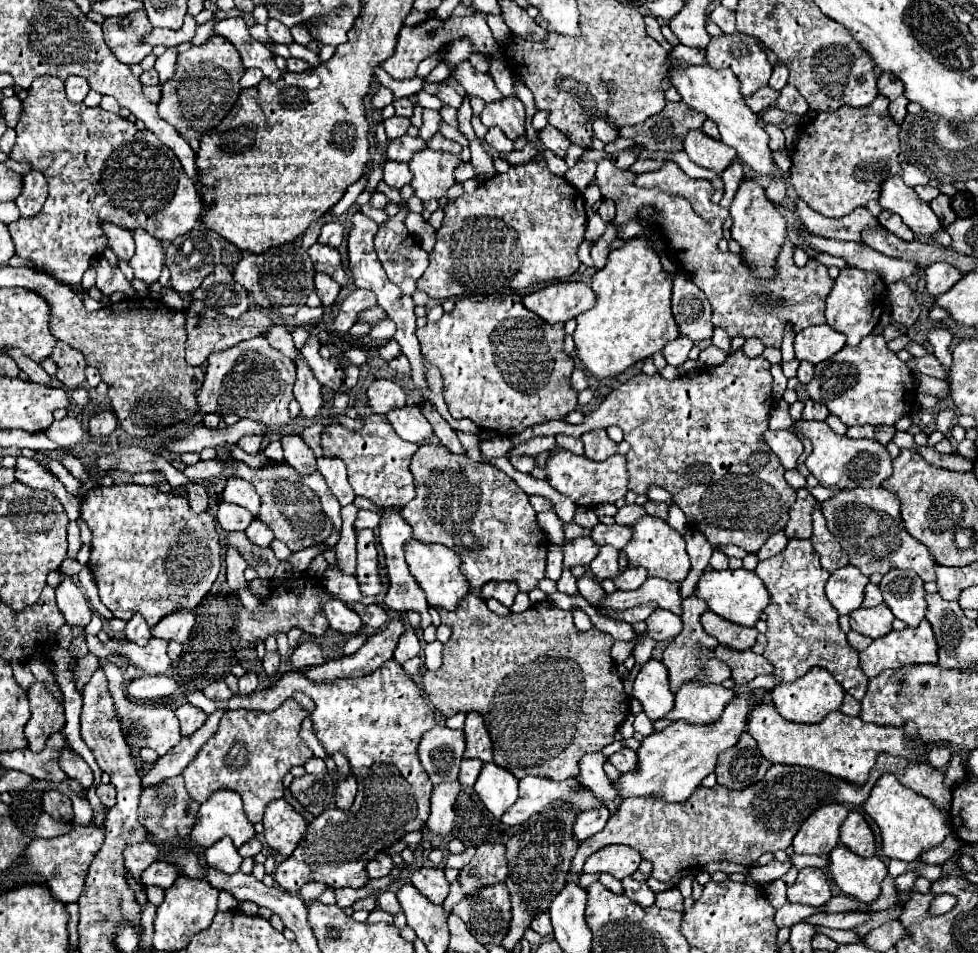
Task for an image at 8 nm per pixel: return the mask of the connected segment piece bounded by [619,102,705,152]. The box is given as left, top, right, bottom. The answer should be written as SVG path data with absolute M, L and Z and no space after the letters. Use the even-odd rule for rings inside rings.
M667 102L665 108L637 126L619 128L621 138L635 140L645 150L683 150L683 140L691 130L699 130L705 114L685 106L685 102Z

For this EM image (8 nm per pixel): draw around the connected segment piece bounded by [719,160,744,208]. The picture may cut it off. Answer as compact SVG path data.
M735 160L723 174L721 174L721 178L723 178L723 184L725 184L725 194L723 194L723 198L721 198L721 206L725 206L725 208L729 208L729 202L733 200L733 194L736 194L739 184L744 177L744 164Z

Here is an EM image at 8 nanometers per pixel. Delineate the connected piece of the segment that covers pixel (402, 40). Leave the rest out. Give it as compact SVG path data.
M475 12L475 14L469 14L469 16L451 16L449 20L437 20L437 18L429 18L427 22L419 24L419 26L403 26L401 32L399 32L399 42L397 42L397 48L395 48L395 54L391 58L387 58L385 62L381 62L381 68L397 78L397 80L403 80L403 78L413 78L417 74L417 66L423 58L427 58L431 52L443 48L447 42L453 42L461 36L467 36L473 44L473 50L475 52L481 52L481 54L493 54L499 44L495 42L493 34L491 34L491 28L487 24L487 16L481 14L481 12Z

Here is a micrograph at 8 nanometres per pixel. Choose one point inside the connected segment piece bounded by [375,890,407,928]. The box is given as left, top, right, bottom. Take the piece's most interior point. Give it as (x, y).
(386, 900)

